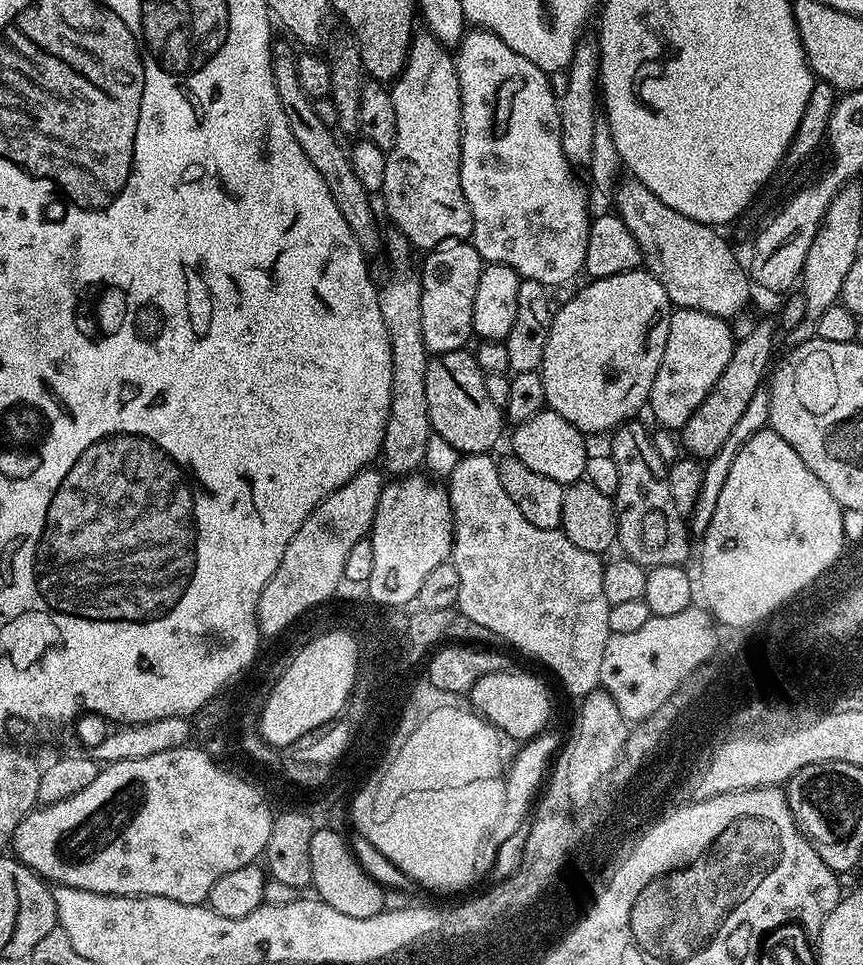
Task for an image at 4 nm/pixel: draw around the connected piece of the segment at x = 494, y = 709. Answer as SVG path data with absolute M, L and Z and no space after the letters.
M515 670L478 678L470 693L470 704L488 723L495 726L497 732L517 742L532 740L545 731L549 727L548 719L552 716L552 700L548 697L547 686L538 677Z

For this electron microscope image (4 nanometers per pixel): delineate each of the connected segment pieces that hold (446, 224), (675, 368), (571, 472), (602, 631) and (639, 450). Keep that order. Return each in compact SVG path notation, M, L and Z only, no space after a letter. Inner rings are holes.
M430 34L417 35L412 41L412 48L408 52L408 60L404 63L404 71L400 73L391 85L392 105L394 114L398 118L398 134L394 146L387 152L385 162L385 184L382 191L384 204L388 207L388 216L393 220L395 231L403 234L412 243L413 249L431 250L449 242L460 242L472 235L472 211L466 202L466 194L462 194L462 178L460 177L460 83L456 73L456 62L453 53L444 45L439 44Z
M676 308L672 313L666 350L652 383L650 409L656 415L656 424L669 430L683 429L684 424L702 406L706 394L722 378L726 362L734 347L732 325L723 316L706 314L702 310Z
M545 410L534 414L534 418L515 425L511 430L513 431L511 455L526 462L530 470L543 474L545 478L554 478L554 482L565 486L583 477L590 455L590 449L584 445L586 436L585 433L579 432L573 424L566 422L562 414Z
M488 454L478 456L461 455L458 466L454 466L454 470L446 477L448 501L452 507L452 554L450 561L458 574L455 607L460 614L474 619L479 625L490 630L493 637L499 638L501 636L506 643L513 644L518 651L533 656L540 664L545 664L564 683L566 691L577 692L577 697L583 698L588 693L595 692L600 688L602 654L606 650L606 642L610 635L608 629L610 605L606 602L606 594L602 590L604 564L597 553L578 550L578 546L574 546L574 542L570 542L570 538L566 538L566 534L560 528L542 530L538 526L534 526L534 522L526 522L526 518L522 518L522 510L518 510L518 506L514 506L513 500L507 496L506 489L502 487L502 482L498 478L498 463L495 459L491 460L492 458Z
M633 418L621 424L611 433L612 448L610 455L618 466L618 490L615 494L616 502L616 538L618 548L623 555L638 562L643 568L657 568L658 566L684 566L689 562L688 551L693 551L694 544L690 539L689 525L685 517L681 516L678 506L674 506L674 498L670 498L670 482L668 481L668 464L654 450L649 429L639 424L639 419Z

